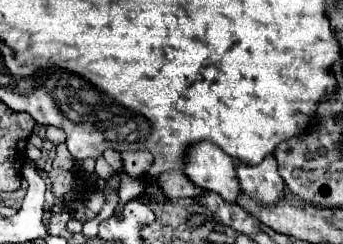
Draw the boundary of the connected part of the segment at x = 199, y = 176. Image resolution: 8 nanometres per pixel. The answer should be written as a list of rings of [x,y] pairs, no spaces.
[[[191,144],[191,152],[187,154],[187,168],[183,168],[191,182],[195,182],[201,188],[207,188],[209,192],[219,194],[227,202],[235,202],[239,196],[239,180],[235,172],[235,162],[215,144]]]

